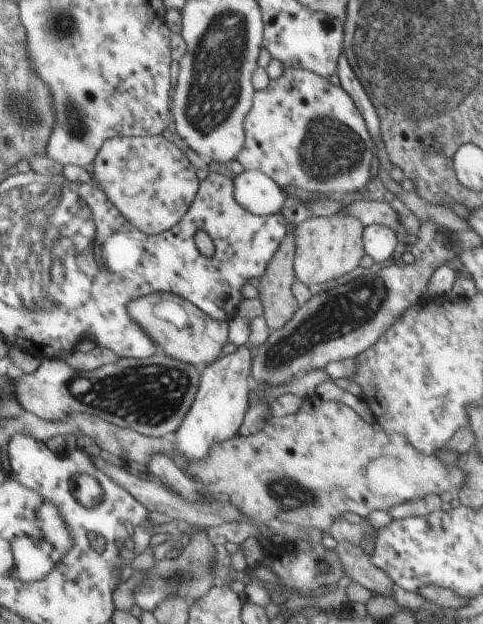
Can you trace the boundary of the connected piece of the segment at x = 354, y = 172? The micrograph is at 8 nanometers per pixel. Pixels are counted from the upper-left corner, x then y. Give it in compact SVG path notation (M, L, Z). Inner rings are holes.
M286 67L280 77L276 77L276 79L271 81L264 90L257 91L253 110L250 111L250 114L245 120L245 133L247 141L238 160L239 163L245 170L264 171L266 175L270 175L270 177L274 179L274 183L278 185L278 188L292 186L296 189L302 189L302 191L308 191L308 193L312 193L313 195L324 195L330 198L331 194L334 192L337 194L345 194L355 191L362 192L364 189L371 190L373 188L373 182L378 176L379 159L378 151L376 151L374 147L374 137L370 137L369 127L365 126L365 119L361 116L360 109L353 103L352 97L350 97L344 89L338 87L338 85L332 85L326 78L316 75L316 73L310 73L310 71L306 71L306 69Z

